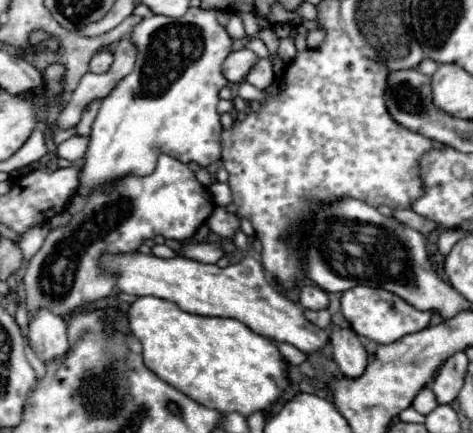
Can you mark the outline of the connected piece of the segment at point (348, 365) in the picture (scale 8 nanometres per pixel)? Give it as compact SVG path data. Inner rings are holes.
M334 325L330 331L332 357L340 367L340 373L348 379L358 379L368 367L368 351L360 337L348 325Z

